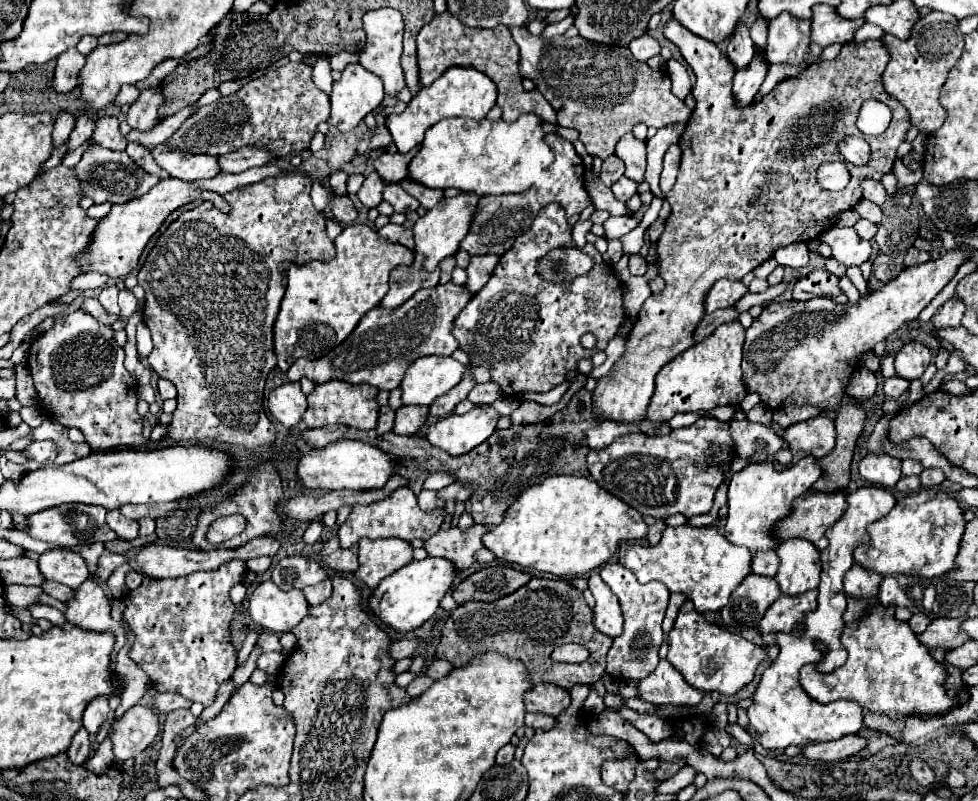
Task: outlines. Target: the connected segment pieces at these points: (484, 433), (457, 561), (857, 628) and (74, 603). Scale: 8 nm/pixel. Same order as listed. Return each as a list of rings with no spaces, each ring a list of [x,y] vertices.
[[[470,409],[464,415],[448,415],[428,427],[428,441],[452,457],[464,455],[486,441],[498,421],[494,409]]]
[[[474,523],[468,529],[450,527],[448,531],[432,535],[424,547],[430,557],[450,559],[462,571],[476,561],[476,551],[480,549],[480,537],[490,529],[492,529],[490,525],[482,523]]]
[[[848,597],[844,623],[841,642],[848,651],[846,663],[828,675],[818,673],[814,665],[804,665],[800,671],[800,683],[814,701],[850,699],[872,713],[890,715],[892,711],[896,717],[912,713],[946,715],[952,707],[960,705],[960,697],[948,697],[948,671],[920,645],[908,623],[894,619],[894,609],[884,609],[878,601],[870,607],[866,601],[852,601]]]
[[[92,577],[78,587],[76,597],[68,603],[68,611],[64,615],[66,615],[68,623],[72,623],[80,629],[90,629],[96,633],[106,633],[106,631],[114,633],[116,643],[114,643],[114,651],[112,651],[110,659],[114,659],[116,653],[126,643],[124,627],[110,617],[108,597],[106,597],[102,585],[98,581],[94,581]]]

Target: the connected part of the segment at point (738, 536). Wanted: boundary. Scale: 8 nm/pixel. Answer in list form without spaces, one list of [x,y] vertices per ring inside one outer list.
[[[812,455],[804,457],[786,471],[774,471],[770,461],[764,465],[746,465],[742,471],[734,473],[728,487],[728,517],[724,537],[734,545],[748,547],[752,555],[770,549],[774,551],[780,545],[780,539],[774,535],[774,525],[792,513],[792,501],[812,487],[820,475],[822,471]]]

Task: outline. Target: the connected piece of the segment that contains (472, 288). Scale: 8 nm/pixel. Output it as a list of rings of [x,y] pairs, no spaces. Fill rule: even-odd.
[[[474,255],[470,259],[470,265],[466,267],[466,273],[468,273],[468,281],[466,281],[466,289],[476,295],[484,285],[486,281],[490,279],[496,263],[500,261],[500,257],[496,255]]]

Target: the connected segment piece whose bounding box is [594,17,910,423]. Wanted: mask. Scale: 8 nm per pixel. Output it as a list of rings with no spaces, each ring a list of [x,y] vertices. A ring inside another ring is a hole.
[[[674,17],[666,21],[664,37],[680,49],[682,57],[696,75],[696,83],[692,87],[696,109],[692,111],[688,127],[680,137],[682,163],[676,185],[666,195],[668,203],[672,205],[672,213],[666,219],[666,227],[656,243],[656,251],[648,253],[646,257],[648,261],[658,261],[660,277],[666,281],[666,287],[662,293],[652,293],[646,299],[638,313],[638,323],[626,339],[626,353],[604,377],[598,379],[598,385],[594,389],[596,415],[626,423],[642,421],[646,417],[646,407],[654,393],[654,379],[658,371],[676,355],[694,345],[692,329],[696,329],[700,317],[704,315],[704,297],[708,289],[718,279],[742,279],[746,273],[754,271],[768,257],[772,257],[772,253],[782,245],[818,239],[822,231],[836,223],[842,211],[852,209],[860,201],[860,177],[880,179],[884,173],[890,173],[898,145],[906,139],[906,133],[910,129],[910,117],[906,107],[890,97],[882,85],[882,71],[888,63],[888,51],[880,45],[880,41],[866,41],[858,47],[844,45],[836,59],[816,61],[800,75],[776,85],[772,93],[762,99],[762,105],[736,109],[730,89],[736,71],[732,69],[728,57],[724,57],[714,43],[694,35]],[[866,99],[878,99],[892,109],[890,127],[878,137],[864,135],[856,127],[858,109]],[[844,135],[858,135],[866,139],[872,151],[872,159],[860,167],[854,163],[846,163],[850,171],[850,183],[846,189],[834,193],[818,185],[816,169],[822,161],[844,161],[836,149],[836,141]]]

